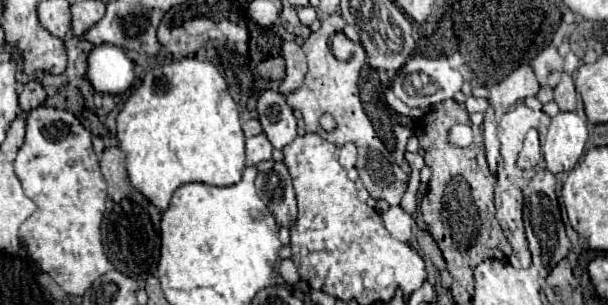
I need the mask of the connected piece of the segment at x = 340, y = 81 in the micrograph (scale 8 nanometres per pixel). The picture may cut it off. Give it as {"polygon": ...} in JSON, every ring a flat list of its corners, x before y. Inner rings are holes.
{"polygon":[[327,16,327,18,323,18,321,28,305,40,303,52,307,54,309,72,305,76,303,86,299,86,295,92,287,94,287,104,293,110,299,110,303,114,307,132,315,132,329,142,353,142,359,150,359,160,357,160,359,178,361,178,363,186,369,190,371,198,375,198,375,200,383,198,391,206,397,206,401,202,403,194,405,194,405,180,409,180,409,176,397,166,391,152,377,138,377,134,373,130,373,124,371,124,371,120,367,118,367,114,361,106,357,82,359,82,361,66,365,62,339,62,329,48,331,34,341,32,343,28,345,28,345,20,341,16],[325,112,333,114,335,120,337,120,337,128,333,132,325,132,319,126,319,118]]}

